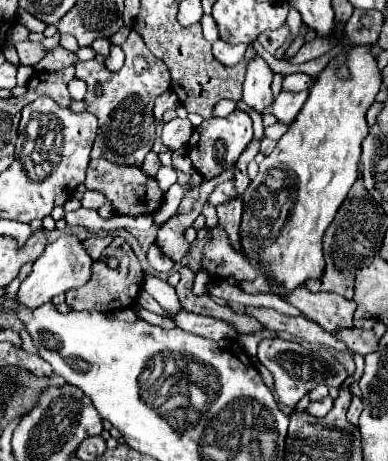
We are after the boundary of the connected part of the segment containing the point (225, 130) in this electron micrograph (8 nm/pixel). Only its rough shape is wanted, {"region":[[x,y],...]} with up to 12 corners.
{"region":[[236,109],[196,127],[186,149],[204,179],[234,165],[252,119]]}

